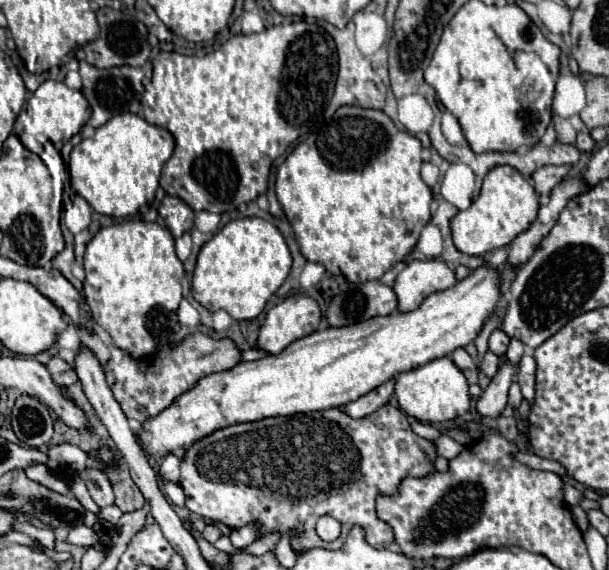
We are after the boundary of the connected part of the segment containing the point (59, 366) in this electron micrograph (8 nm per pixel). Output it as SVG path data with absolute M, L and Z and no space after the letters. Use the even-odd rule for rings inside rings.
M52 357L52 359L50 359L48 371L50 371L54 383L60 385L60 387L68 387L68 385L72 385L72 383L78 381L76 371L74 371L68 363L64 363L60 357Z

